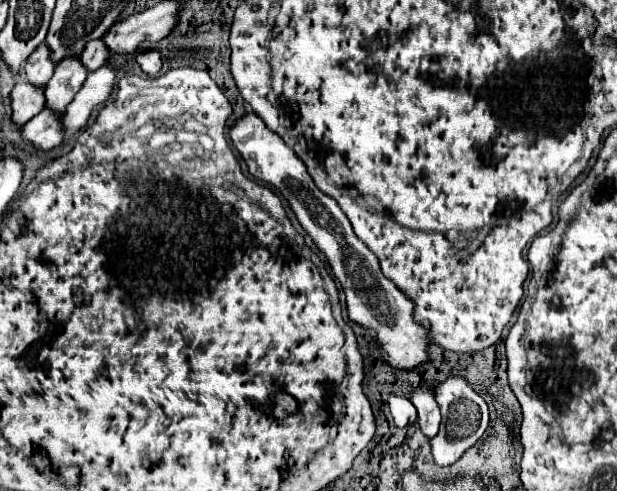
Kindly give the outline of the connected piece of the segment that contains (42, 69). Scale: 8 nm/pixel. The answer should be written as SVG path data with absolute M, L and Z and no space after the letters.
M40 43L34 53L28 57L24 73L26 79L34 85L46 85L50 81L50 77L54 75L54 59L50 59L50 47L46 47L46 43Z

